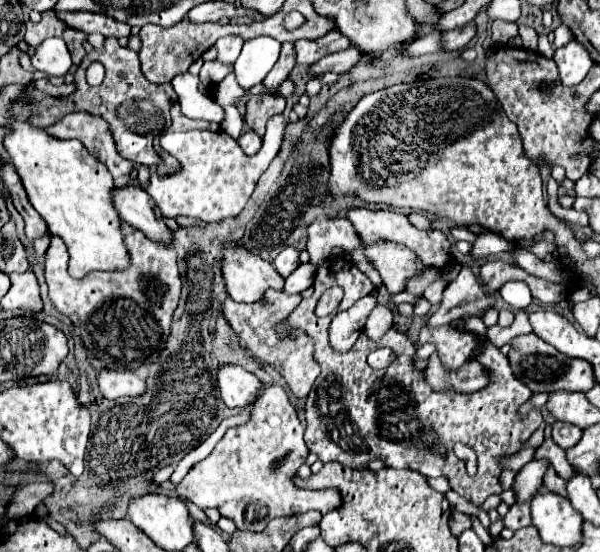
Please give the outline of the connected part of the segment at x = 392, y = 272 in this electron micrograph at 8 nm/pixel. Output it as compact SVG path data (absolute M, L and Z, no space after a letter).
M364 243L364 251L368 259L374 263L374 267L380 271L382 281L390 293L406 291L406 281L426 271L426 265L422 263L422 259L404 245L394 245L394 243L366 245Z

